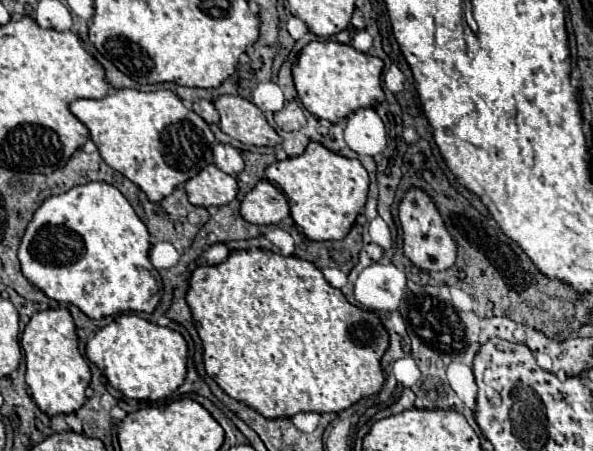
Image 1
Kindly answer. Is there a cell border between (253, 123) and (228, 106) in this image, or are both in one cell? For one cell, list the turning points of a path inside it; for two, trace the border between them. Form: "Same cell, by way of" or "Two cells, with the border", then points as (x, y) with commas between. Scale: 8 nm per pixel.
Same cell, by way of (239, 117)

